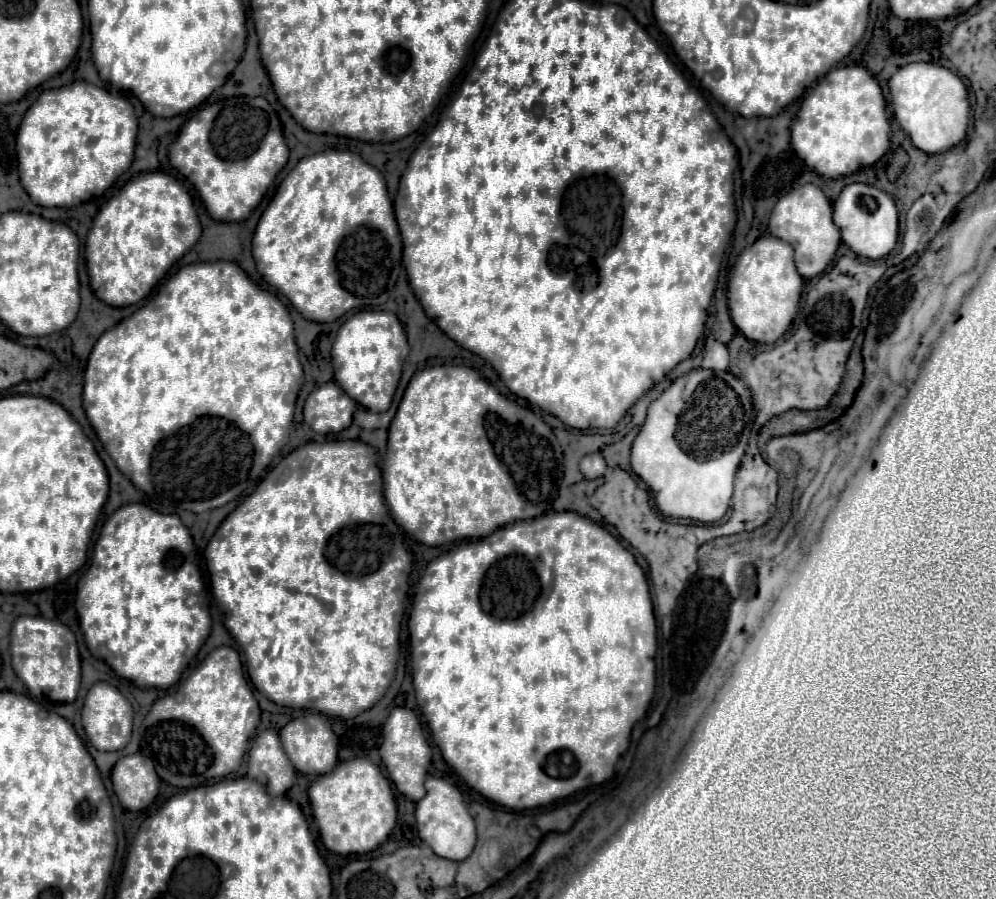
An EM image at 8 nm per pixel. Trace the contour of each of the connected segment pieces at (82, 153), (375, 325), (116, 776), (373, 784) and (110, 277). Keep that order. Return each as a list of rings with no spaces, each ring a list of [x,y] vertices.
[[[87,81],[51,89],[25,113],[17,131],[19,175],[33,203],[75,207],[101,197],[133,163],[137,115],[123,97]]]
[[[359,311],[351,315],[337,331],[331,351],[335,381],[351,399],[355,399],[365,409],[387,411],[401,379],[401,367],[407,353],[407,335],[395,313]]]
[[[141,753],[121,757],[111,771],[111,781],[119,803],[129,811],[147,809],[159,793],[159,775],[151,759]]]
[[[355,757],[349,761],[339,763],[331,773],[321,775],[311,787],[309,787],[309,801],[311,801],[311,809],[313,809],[313,817],[315,823],[319,827],[321,833],[321,841],[323,845],[339,855],[349,855],[349,853],[371,853],[373,849],[377,849],[393,831],[395,823],[397,823],[397,805],[395,805],[395,797],[393,797],[393,789],[389,779],[381,773],[379,765],[375,765],[373,761],[365,759],[365,757]]]
[[[161,171],[141,175],[109,199],[93,219],[85,245],[93,293],[113,307],[139,303],[199,235],[199,219],[185,185]]]

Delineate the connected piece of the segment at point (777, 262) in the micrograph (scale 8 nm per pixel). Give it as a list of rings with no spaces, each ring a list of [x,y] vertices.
[[[765,235],[737,257],[727,285],[729,313],[735,327],[747,339],[757,343],[775,343],[793,323],[801,293],[803,277],[795,269],[791,245],[773,235]]]

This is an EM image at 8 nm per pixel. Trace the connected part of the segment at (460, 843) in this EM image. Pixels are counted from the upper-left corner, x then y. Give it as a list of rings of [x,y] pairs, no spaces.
[[[427,777],[425,789],[427,795],[417,803],[415,809],[419,837],[443,859],[451,859],[451,861],[467,859],[475,845],[475,823],[467,811],[463,795],[455,785],[447,783],[441,777]]]

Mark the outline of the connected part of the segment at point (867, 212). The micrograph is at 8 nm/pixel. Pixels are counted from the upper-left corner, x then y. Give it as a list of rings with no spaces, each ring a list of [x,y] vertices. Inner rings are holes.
[[[865,183],[847,185],[833,203],[833,221],[841,231],[843,243],[859,257],[881,259],[893,251],[899,235],[899,213],[895,201],[881,189]]]

